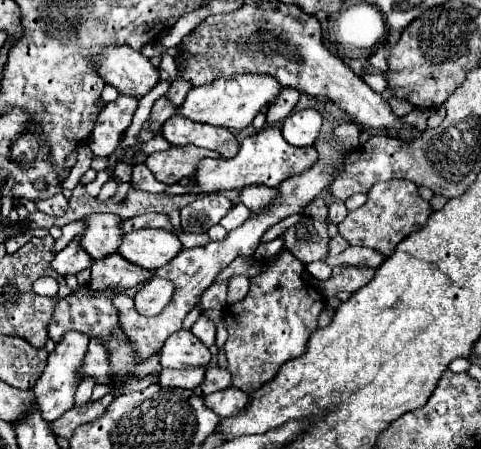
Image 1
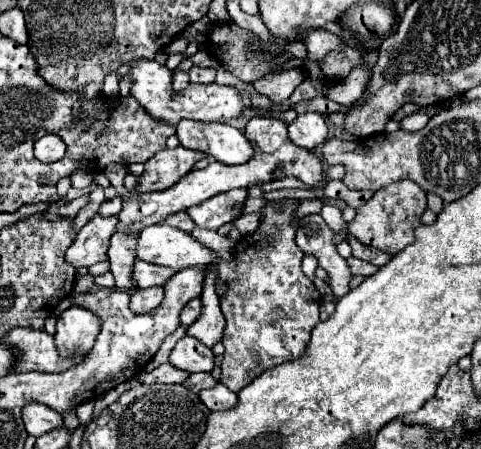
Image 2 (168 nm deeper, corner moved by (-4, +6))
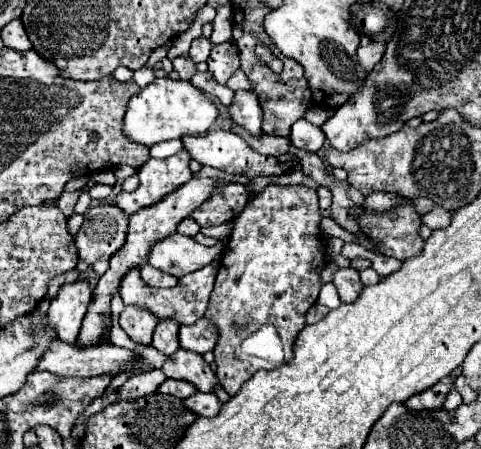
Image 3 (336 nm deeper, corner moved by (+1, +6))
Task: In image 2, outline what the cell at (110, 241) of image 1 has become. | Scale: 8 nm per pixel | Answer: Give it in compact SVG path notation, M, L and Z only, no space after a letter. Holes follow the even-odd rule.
M115 233L109 245L109 263L115 275L117 289L135 291L133 265L137 261L137 235L135 233Z

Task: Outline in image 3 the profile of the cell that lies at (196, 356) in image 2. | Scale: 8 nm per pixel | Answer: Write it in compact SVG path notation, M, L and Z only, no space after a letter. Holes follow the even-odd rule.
M182 347L166 357L162 371L170 379L190 381L192 385L196 385L198 391L214 391L214 385L218 383L214 371L204 361L204 357Z

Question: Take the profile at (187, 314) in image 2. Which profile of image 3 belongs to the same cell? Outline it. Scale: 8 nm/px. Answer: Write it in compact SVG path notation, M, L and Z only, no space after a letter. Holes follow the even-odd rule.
M172 319L158 321L158 325L154 329L152 347L162 351L164 355L174 353L180 347L180 343L178 343L178 329L180 329L180 325L176 321L172 321Z

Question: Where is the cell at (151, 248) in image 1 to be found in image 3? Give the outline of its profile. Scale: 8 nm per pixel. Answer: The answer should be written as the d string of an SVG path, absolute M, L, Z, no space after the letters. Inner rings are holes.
M174 233L170 237L164 237L156 241L156 245L148 251L148 263L164 273L170 273L174 277L184 277L192 271L198 271L206 267L208 263L214 263L220 259L224 251L224 243L218 241L214 247L204 247L196 243L192 237Z

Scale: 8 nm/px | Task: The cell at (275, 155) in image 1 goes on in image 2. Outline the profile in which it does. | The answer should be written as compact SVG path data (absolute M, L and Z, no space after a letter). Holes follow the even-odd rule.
M257 115L257 117L249 119L249 123L247 123L243 133L245 133L245 137L249 139L249 143L255 149L255 155L253 155L251 161L247 161L243 165L233 165L233 167L213 161L207 169L193 169L181 181L177 181L173 187L169 187L165 191L155 191L155 193L129 197L131 191L123 185L123 177L125 177L127 167L125 165L109 165L105 169L105 175L111 181L111 185L115 187L115 191L121 197L125 197L123 211L119 213L119 227L121 229L133 229L135 233L139 233L141 229L145 229L149 225L157 225L157 223L165 221L165 217L169 217L173 213L187 211L189 207L207 201L209 197L215 197L219 193L225 193L225 191L237 189L237 187L263 185L263 183L273 181L273 179L297 177L307 187L317 187L317 185L323 183L323 167L321 167L319 157L315 157L311 151L305 151L305 149L301 149L301 147L291 143L289 135L287 135L287 125L281 119Z

